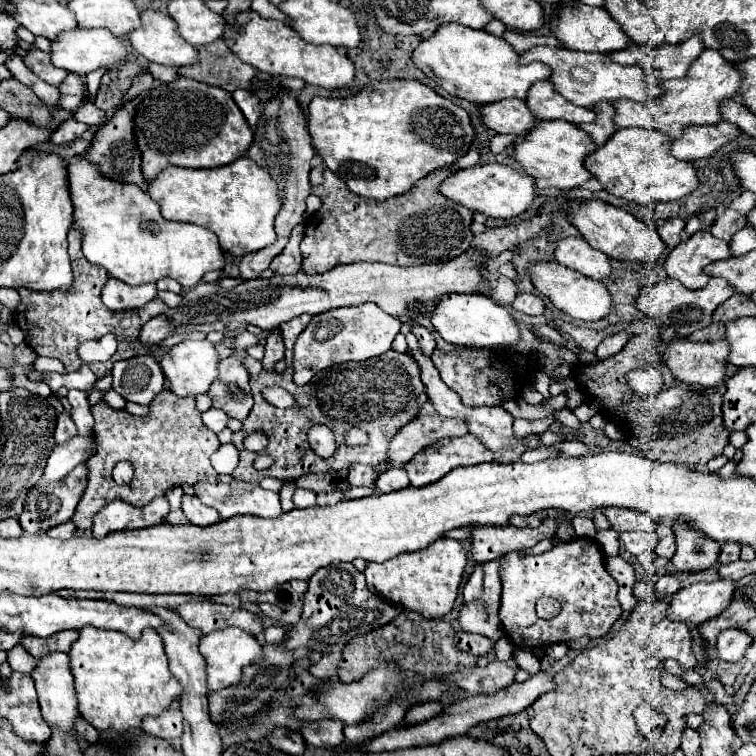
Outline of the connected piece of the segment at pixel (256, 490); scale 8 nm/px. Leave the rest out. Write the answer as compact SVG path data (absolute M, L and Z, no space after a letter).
M235 480L231 484L195 484L197 498L215 508L223 518L233 518L239 514L251 514L259 518L277 518L283 510L279 504L279 494L263 490L259 484Z

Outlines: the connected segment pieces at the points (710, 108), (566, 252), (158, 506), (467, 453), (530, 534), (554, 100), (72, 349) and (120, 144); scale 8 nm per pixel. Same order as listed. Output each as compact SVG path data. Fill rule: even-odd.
M703 50L703 54L695 60L695 64L691 64L685 78L661 82L661 88L665 88L663 98L649 102L631 102L631 100L615 102L617 110L615 124L619 128L639 126L649 130L659 130L671 138L679 138L687 126L723 122L721 102L737 98L741 92L741 84L743 84L743 74L731 62L723 60L721 52Z
M565 238L557 244L555 260L571 270L581 272L587 278L595 280L609 280L611 278L611 264L609 258L591 248L585 238Z
M155 498L151 504L147 504L143 508L137 508L129 502L113 500L95 514L91 534L95 538L103 538L113 530L147 528L151 524L161 524L167 512L169 512L167 498Z
M463 436L463 438L451 438L451 440L439 440L437 442L437 450L435 452L419 452L407 466L407 474L411 480L411 485L421 488L427 484L433 484L437 480L441 480L447 472L451 472L457 466L473 466L473 464L481 464L481 462L517 462L519 456L525 452L523 444L515 446L515 448L507 448L507 452L487 452L483 448L483 444L479 444L479 440L475 440L475 436Z
M547 516L537 528L515 528L515 526L481 526L473 530L473 548L471 556L485 564L495 556L503 556L509 550L531 548L543 538L551 538L557 532L557 520Z
M549 80L539 82L535 84L535 88L531 88L531 96L527 96L527 106L537 120L567 120L571 124L595 122L593 110L571 104L553 88Z
M75 230L69 232L69 254L71 254L71 266L73 266L73 286L71 286L69 292L33 292L33 290L25 290L25 288L19 290L21 304L13 312L13 320L25 332L25 342L39 356L57 358L57 360L63 362L67 372L73 372L73 370L81 368L81 358L77 354L77 346L83 344L83 342L99 340L99 338L103 338L105 334L111 332L117 338L117 352L115 352L115 356L109 358L107 362L91 362L89 364L89 368L93 370L93 374L97 378L103 378L105 374L109 374L116 361L127 360L127 358L133 358L133 356L151 354L159 362L169 352L169 348L147 346L147 344L143 344L139 340L137 332L153 316L165 314L169 310L167 304L161 298L155 298L155 300L151 300L151 304L147 304L147 306L143 306L139 310L111 312L101 302L101 290L103 290L103 282L105 282L107 272L101 266L91 264L83 256L79 232L75 232Z
M131 100L129 104L121 106L119 110L115 110L115 114L103 124L99 126L91 148L87 150L87 156L93 164L97 164L101 168L101 172L105 176L111 176L115 180L123 180L123 182L133 182L133 184L143 184L143 176L141 176L141 160L139 160L139 150L133 138L133 114L135 114L135 104L137 100Z

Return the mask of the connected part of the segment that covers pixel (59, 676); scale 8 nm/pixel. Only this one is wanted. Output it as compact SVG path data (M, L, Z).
M53 652L51 656L45 656L39 660L37 668L31 672L37 694L39 694L39 706L41 706L41 716L51 728L59 728L63 732L75 732L75 720L81 716L77 708L77 698L75 698L75 688L73 688L73 674L69 668L69 654Z

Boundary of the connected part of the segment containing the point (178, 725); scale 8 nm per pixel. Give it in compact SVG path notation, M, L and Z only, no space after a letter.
M175 699L158 717L145 717L142 729L167 741L178 741L183 734L183 715L180 699Z

